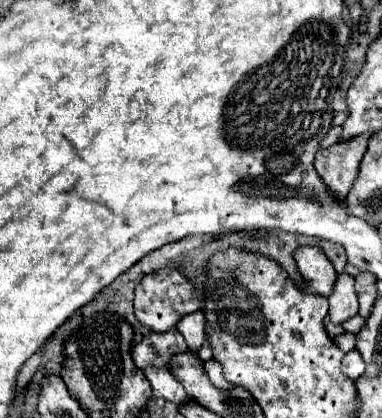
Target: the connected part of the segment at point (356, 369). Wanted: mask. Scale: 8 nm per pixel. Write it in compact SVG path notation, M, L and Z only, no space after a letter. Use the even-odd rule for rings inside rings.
M350 350L342 360L342 372L352 380L360 378L364 374L364 368L366 368L366 362L362 360L358 350Z

